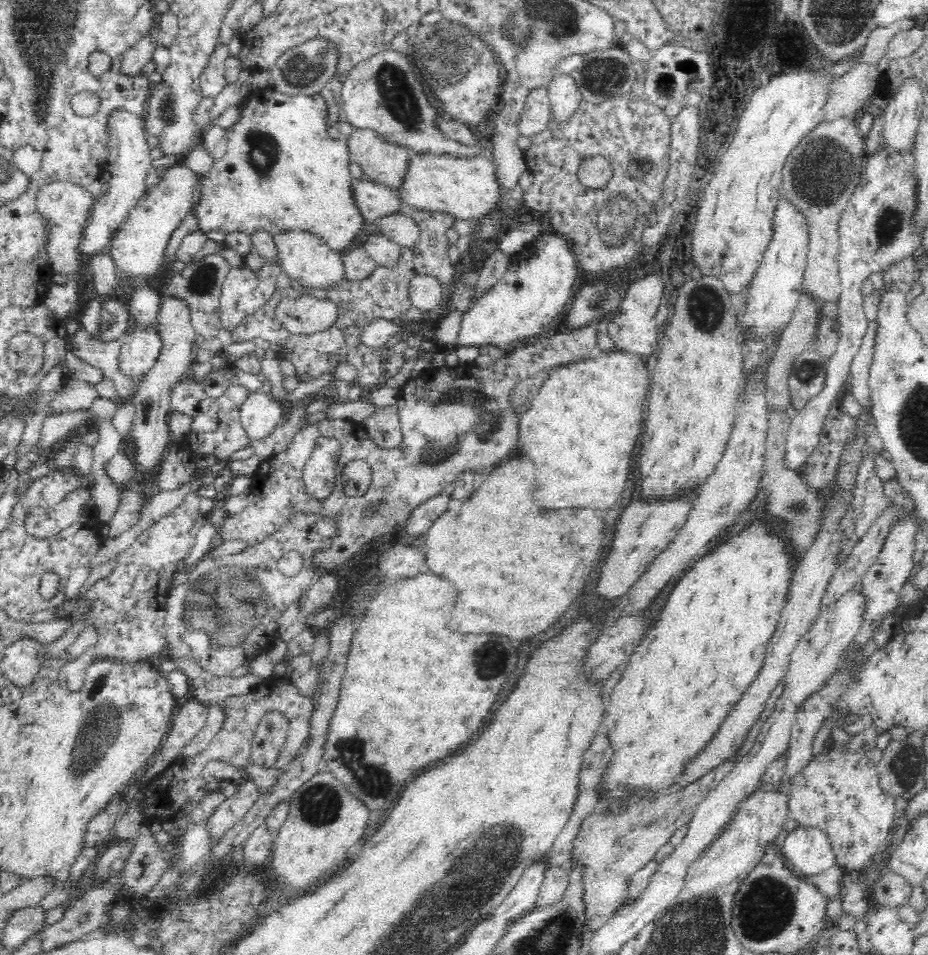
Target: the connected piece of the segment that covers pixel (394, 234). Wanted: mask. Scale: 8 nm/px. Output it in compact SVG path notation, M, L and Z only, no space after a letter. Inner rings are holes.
M407 209L396 214L382 216L375 221L379 230L401 247L409 247L419 237L419 228L409 216Z

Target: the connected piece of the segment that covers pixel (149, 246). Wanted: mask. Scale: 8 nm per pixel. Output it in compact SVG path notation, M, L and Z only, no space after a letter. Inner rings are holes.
M184 159L162 169L158 185L149 188L139 206L132 210L128 221L116 230L106 249L114 264L117 282L127 285L134 280L143 282L165 267L166 245L176 228L192 214L192 198L200 177Z

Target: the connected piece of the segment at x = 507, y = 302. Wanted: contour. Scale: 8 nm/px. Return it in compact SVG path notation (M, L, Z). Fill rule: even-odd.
M553 233L538 237L531 245L520 253L510 255L510 266L500 279L500 282L491 286L482 296L471 304L467 311L463 311L460 330L457 336L457 346L484 346L494 345L504 348L528 336L542 334L554 320L568 308L578 285L582 282L579 271L576 270L575 255L565 238Z

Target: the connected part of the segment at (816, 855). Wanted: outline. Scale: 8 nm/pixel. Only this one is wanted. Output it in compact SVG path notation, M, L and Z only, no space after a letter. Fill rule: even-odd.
M798 826L784 838L782 854L800 875L817 875L837 864L827 834L815 827Z

